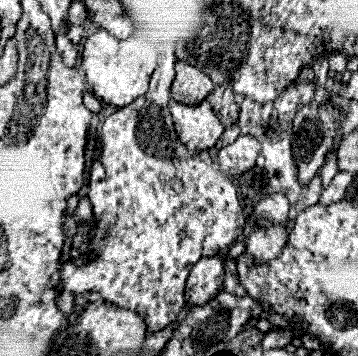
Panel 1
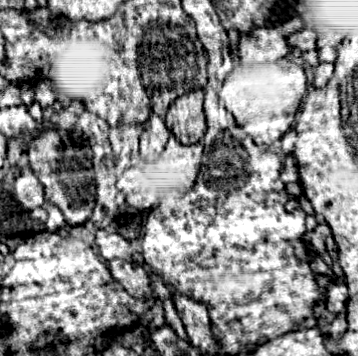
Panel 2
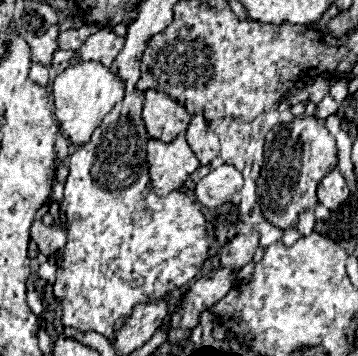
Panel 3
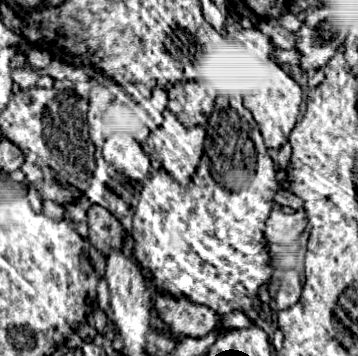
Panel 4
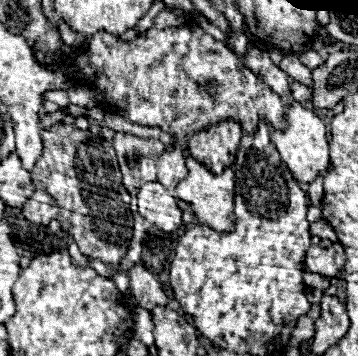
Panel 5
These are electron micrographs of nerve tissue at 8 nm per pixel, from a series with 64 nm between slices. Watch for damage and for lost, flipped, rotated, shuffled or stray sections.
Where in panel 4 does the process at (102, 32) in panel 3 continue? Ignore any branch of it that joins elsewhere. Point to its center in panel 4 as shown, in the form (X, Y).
(256, 46)

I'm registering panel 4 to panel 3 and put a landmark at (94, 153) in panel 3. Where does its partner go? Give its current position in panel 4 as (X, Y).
(255, 152)

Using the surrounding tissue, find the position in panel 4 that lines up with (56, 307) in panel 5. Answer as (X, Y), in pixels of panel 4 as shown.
(23, 266)

